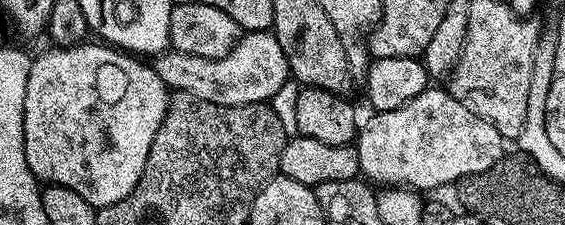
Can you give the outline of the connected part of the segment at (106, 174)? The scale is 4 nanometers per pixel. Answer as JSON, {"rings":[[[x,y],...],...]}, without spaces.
{"rings":[[[109,44],[88,45],[49,48],[31,61],[24,96],[24,156],[39,183],[72,188],[90,206],[101,208],[124,200],[136,188],[172,94],[153,65]]]}

